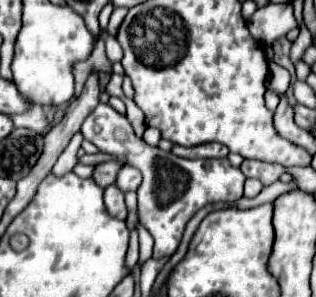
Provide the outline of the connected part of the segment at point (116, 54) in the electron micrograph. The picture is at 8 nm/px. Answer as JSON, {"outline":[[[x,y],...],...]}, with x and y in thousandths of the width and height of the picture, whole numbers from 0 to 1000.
{"outline":[[[320,104],[316,125],[332,141],[332,172],[348,209],[380,209],[389,195],[389,168],[367,128],[354,125],[345,108],[332,104]]]}

